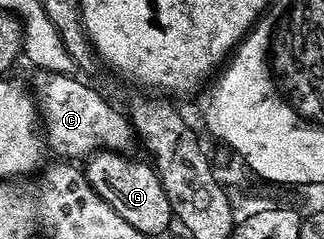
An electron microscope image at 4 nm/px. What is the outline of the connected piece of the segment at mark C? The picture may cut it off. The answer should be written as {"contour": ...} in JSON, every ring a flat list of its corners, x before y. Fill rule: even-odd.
{"contour":[[37,71,32,74,33,85,32,92,35,94,35,100,39,106,39,117,43,122,43,133,47,138,47,145,50,150,58,153,61,159,77,159,81,157,88,159,98,150,109,150,113,153,128,154,129,148,135,145,135,134,133,125,129,122,128,116,121,113,100,93,97,89,92,89,85,81,80,81,80,76,67,76,65,74,45,73]]}

